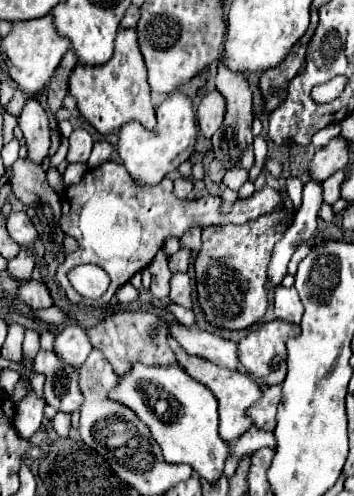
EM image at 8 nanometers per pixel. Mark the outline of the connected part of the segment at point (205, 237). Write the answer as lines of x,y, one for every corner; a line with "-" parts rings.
276,210
246,224
226,224
220,230
202,228
202,248
194,260
196,292
204,316
214,328
244,330
266,314
266,270
274,244
288,228
288,224
280,222
286,214
286,210

